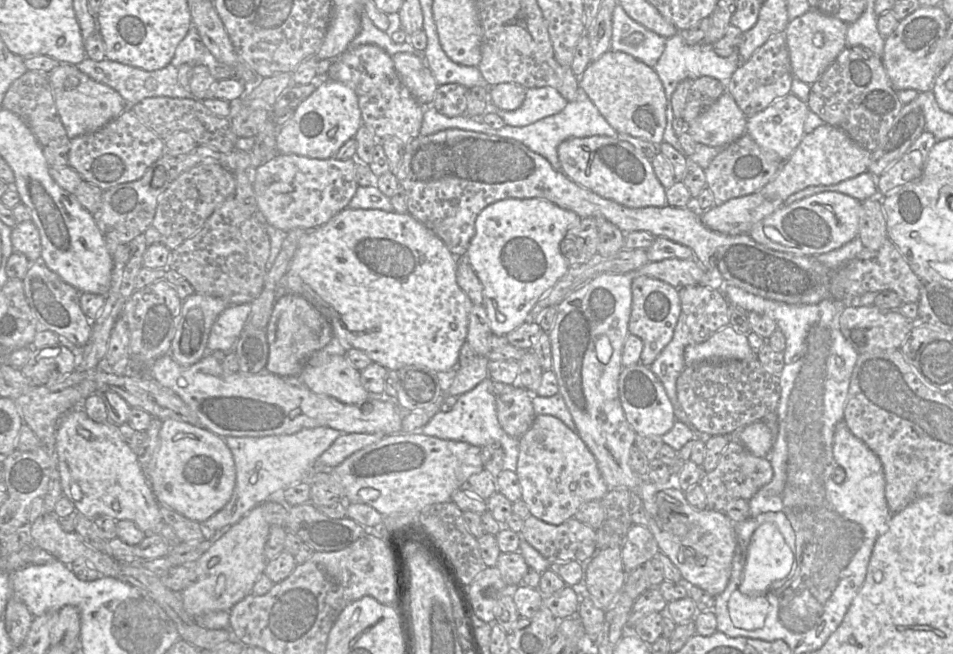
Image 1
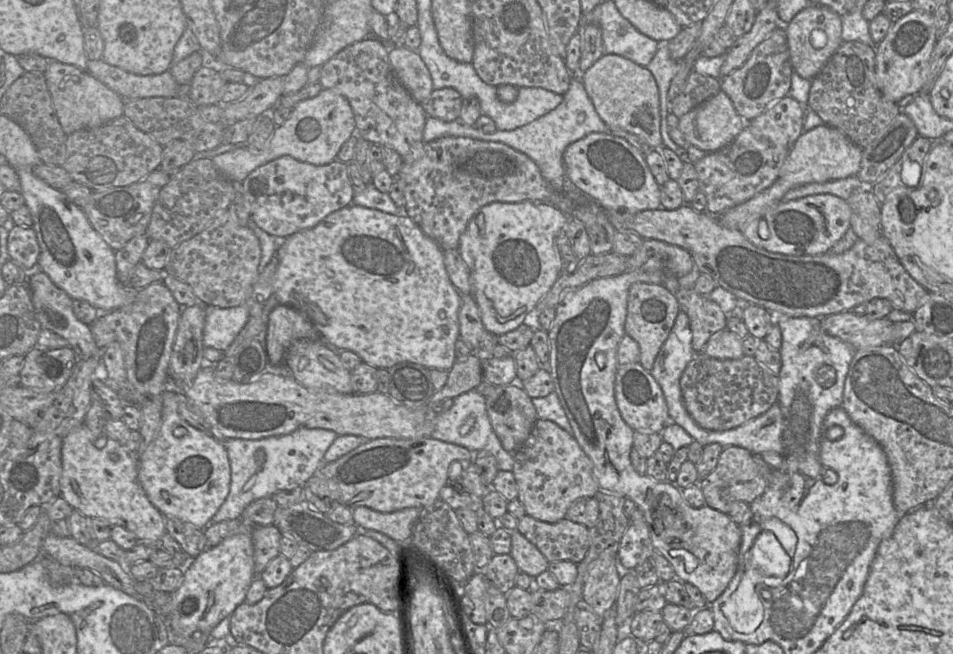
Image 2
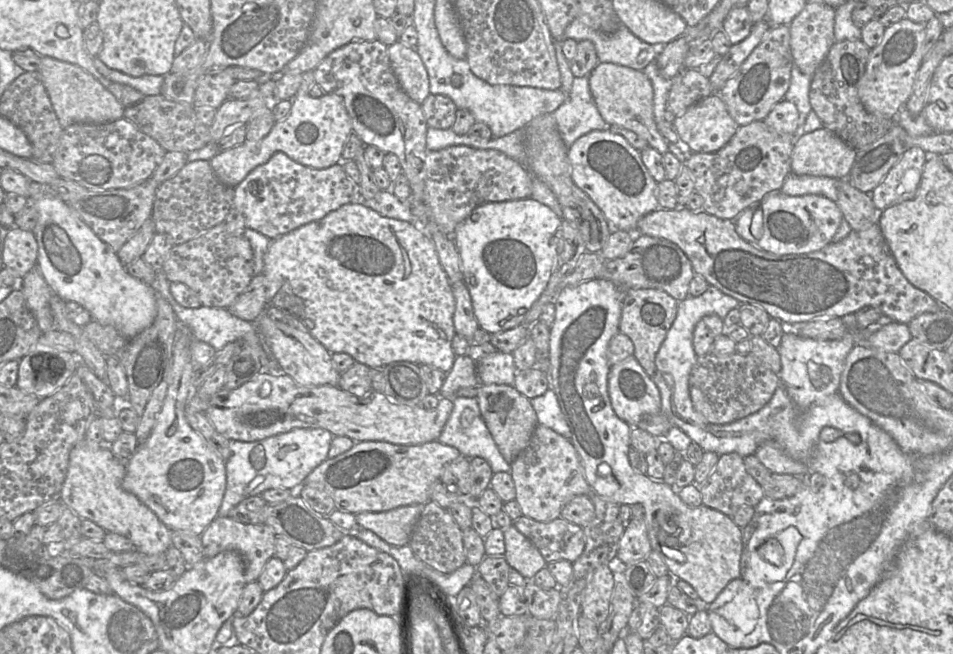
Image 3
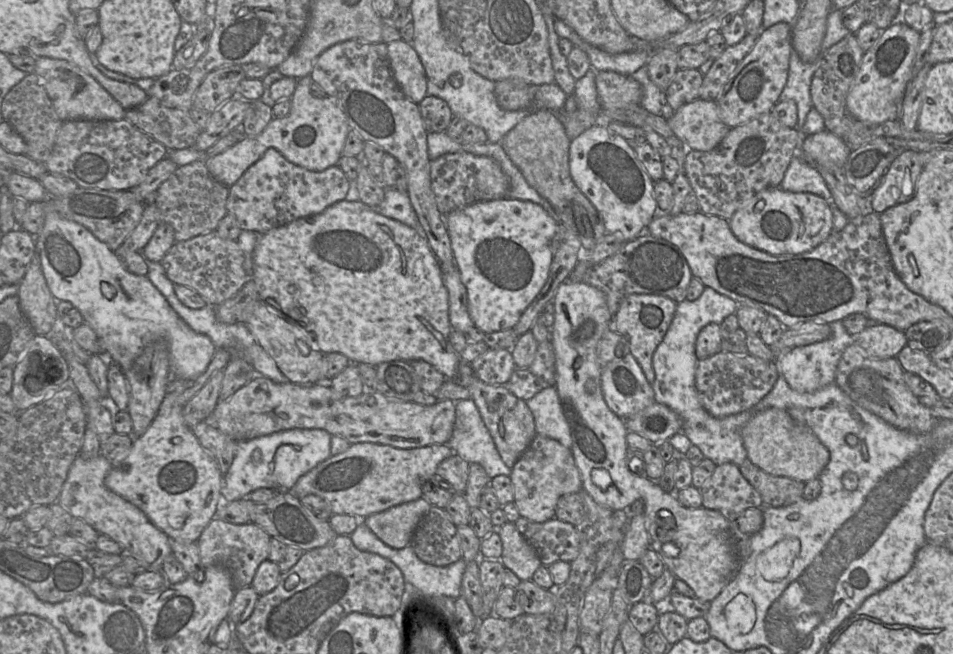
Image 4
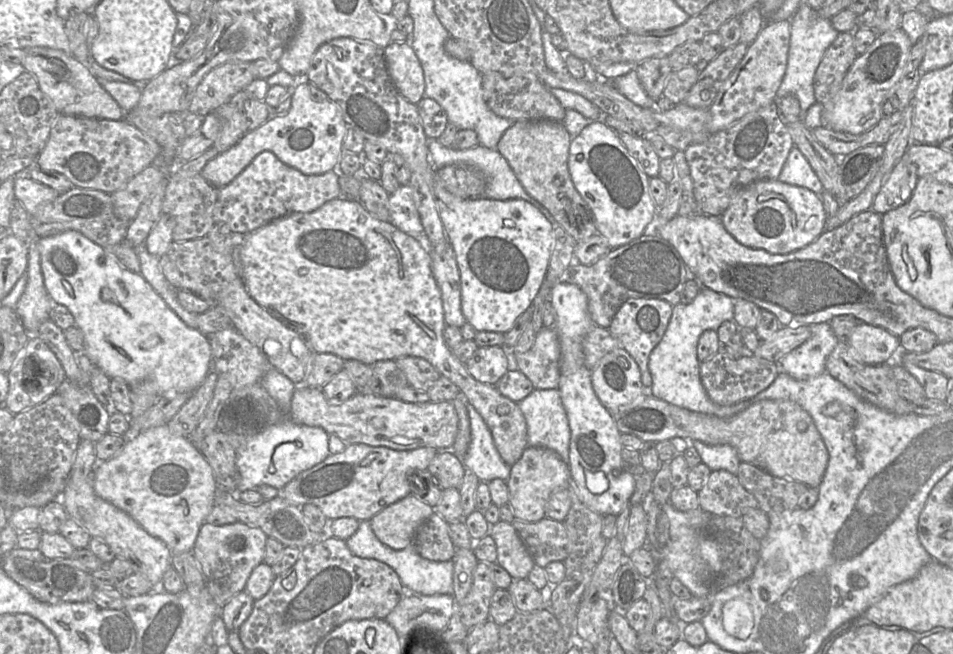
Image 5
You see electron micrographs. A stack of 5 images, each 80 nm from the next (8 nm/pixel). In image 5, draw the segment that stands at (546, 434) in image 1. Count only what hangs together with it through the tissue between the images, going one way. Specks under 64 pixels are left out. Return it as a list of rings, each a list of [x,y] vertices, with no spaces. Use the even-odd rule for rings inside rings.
[[[527,447],[521,458],[511,467],[510,477],[507,481],[509,489],[508,504],[512,506],[512,512],[517,520],[524,522],[538,522],[546,517],[546,504],[555,490],[569,488],[571,486],[571,474],[569,466],[554,451],[541,447]]]

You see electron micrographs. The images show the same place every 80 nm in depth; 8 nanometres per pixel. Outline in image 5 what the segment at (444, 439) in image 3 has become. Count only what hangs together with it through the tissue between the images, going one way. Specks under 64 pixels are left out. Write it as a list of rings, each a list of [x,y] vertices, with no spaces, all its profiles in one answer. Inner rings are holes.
[[[468,401],[466,407],[470,419],[471,441],[463,457],[465,468],[474,472],[480,481],[502,479],[507,482],[511,467],[501,458],[482,416]]]

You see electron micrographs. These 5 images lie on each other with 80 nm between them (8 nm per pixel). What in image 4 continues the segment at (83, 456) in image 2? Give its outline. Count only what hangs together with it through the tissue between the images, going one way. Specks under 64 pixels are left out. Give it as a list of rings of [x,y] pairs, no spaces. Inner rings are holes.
[[[98,455],[91,459],[75,458],[62,486],[58,503],[74,518],[86,522],[99,535],[106,535],[121,547],[121,555],[132,555],[145,562],[149,571],[161,572],[165,559],[172,554],[170,538],[158,529],[135,505],[106,488],[104,479],[113,464]]]

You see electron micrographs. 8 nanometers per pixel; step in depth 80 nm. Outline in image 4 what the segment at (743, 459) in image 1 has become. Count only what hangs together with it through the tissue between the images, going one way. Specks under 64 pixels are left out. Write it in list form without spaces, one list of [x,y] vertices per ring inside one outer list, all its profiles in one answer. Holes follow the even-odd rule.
[[[731,462],[716,465],[700,491],[702,507],[719,511],[730,522],[735,522],[746,509],[762,506],[759,492]]]

